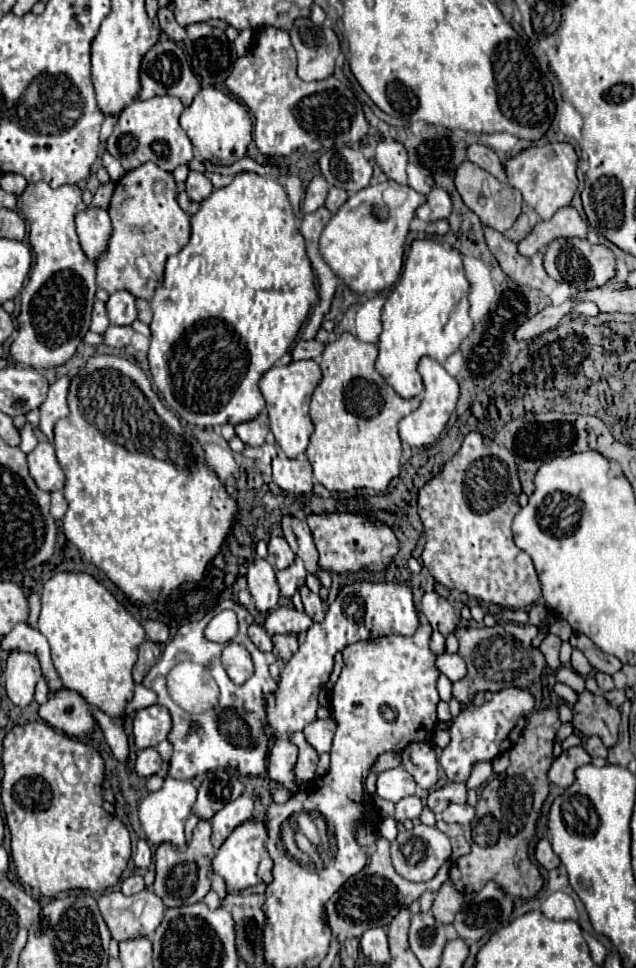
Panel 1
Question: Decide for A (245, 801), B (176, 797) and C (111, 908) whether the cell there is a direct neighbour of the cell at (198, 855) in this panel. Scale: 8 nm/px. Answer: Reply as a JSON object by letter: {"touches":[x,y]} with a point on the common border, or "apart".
{"A":{"touches":[210,835]},"B":{"touches":[163,842]},"C":{"touches":[158,896]}}

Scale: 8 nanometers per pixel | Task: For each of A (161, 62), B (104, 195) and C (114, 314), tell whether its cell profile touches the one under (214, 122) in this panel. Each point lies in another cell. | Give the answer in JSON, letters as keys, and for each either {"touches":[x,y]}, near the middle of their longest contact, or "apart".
{"A":{"touches":[193,98]},"B":"apart","C":"apart"}

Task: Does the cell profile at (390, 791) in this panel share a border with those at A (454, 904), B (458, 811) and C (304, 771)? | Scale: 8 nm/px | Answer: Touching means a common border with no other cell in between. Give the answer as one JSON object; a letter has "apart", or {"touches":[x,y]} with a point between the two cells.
{"A":"apart","B":"apart","C":"apart"}

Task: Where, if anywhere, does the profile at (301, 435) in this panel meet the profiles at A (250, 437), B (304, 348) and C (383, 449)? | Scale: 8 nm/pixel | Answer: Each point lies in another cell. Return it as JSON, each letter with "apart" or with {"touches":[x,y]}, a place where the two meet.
{"A":{"touches":[269,421]},"B":{"touches":[303,359]},"C":{"touches":[309,404]}}

